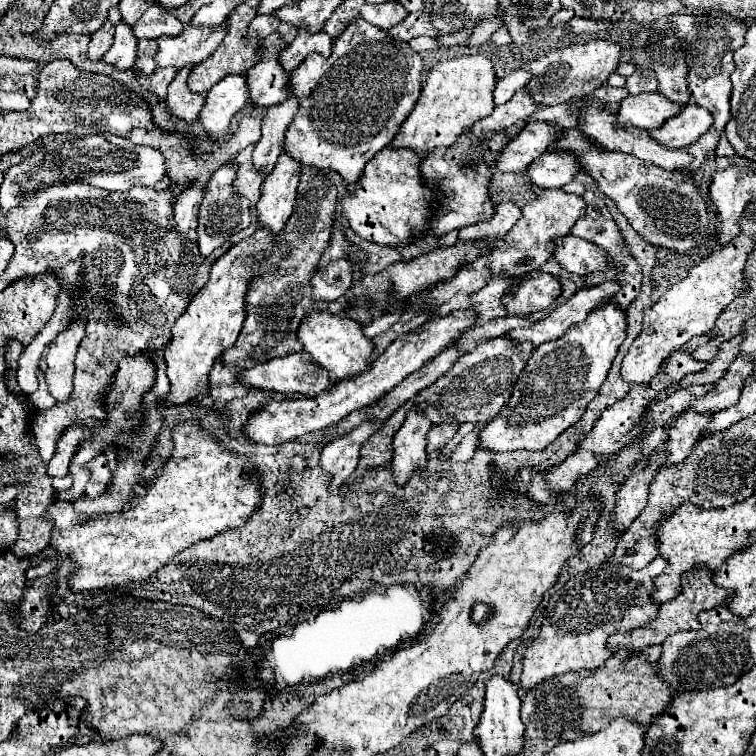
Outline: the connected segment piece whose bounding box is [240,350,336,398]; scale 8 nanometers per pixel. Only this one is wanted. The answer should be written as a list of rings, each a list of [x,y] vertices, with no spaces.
[[[296,352],[296,354],[288,354],[282,358],[274,358],[272,362],[264,362],[258,364],[250,370],[244,370],[240,374],[240,382],[244,382],[246,386],[252,388],[264,388],[264,390],[274,390],[280,394],[302,394],[302,396],[318,396],[324,390],[330,390],[336,382],[328,376],[326,370],[322,370],[322,366],[318,366],[312,356],[308,352]]]

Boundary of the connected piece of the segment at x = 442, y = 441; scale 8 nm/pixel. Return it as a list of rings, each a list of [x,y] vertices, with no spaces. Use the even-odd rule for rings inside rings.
[[[440,424],[440,426],[434,426],[430,432],[428,432],[428,454],[434,454],[438,450],[442,450],[450,440],[452,436],[458,432],[460,424]]]

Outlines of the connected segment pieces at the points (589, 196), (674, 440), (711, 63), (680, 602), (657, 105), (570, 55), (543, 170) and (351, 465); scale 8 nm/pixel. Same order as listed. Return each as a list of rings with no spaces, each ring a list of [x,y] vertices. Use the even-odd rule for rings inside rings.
[[[586,192],[584,198],[586,198],[586,218],[578,218],[578,222],[574,224],[572,234],[578,236],[578,238],[588,240],[588,242],[592,242],[592,244],[598,244],[598,246],[602,246],[602,248],[608,250],[608,254],[610,254],[610,258],[612,258],[612,264],[614,264],[616,270],[620,270],[618,276],[620,276],[620,280],[622,280],[622,284],[624,284],[624,288],[616,294],[616,304],[620,306],[622,312],[626,312],[628,306],[630,306],[630,304],[638,298],[638,294],[640,294],[642,268],[640,268],[640,264],[636,262],[636,258],[630,254],[630,248],[626,246],[624,236],[622,236],[616,220],[612,218],[612,214],[608,212],[604,200],[602,200],[600,196],[596,196],[594,192]]]
[[[686,410],[684,414],[676,416],[676,420],[672,422],[670,428],[670,436],[668,436],[668,452],[670,458],[666,458],[666,466],[682,462],[686,456],[690,456],[694,444],[700,440],[704,426],[710,424],[712,414],[700,414],[696,410]]]
[[[708,12],[704,22],[698,22],[694,26],[694,32],[686,36],[686,66],[688,66],[688,88],[692,92],[692,98],[696,100],[698,106],[710,110],[714,116],[714,126],[702,136],[694,146],[688,146],[690,154],[694,154],[694,168],[698,168],[706,156],[716,148],[720,134],[730,120],[730,94],[732,94],[732,82],[730,74],[734,70],[734,50],[738,50],[744,44],[744,34],[748,26],[730,14],[722,12]]]
[[[696,566],[692,572],[686,572],[682,578],[684,578],[684,588],[682,588],[682,594],[678,594],[676,598],[664,602],[660,606],[660,614],[654,622],[648,622],[644,628],[634,628],[630,630],[628,634],[620,634],[620,640],[614,642],[616,648],[618,646],[624,646],[624,648],[630,648],[630,650],[642,650],[642,648],[648,648],[652,644],[662,644],[666,636],[674,634],[674,632],[680,632],[680,630],[696,630],[698,628],[698,614],[702,610],[710,610],[718,604],[726,604],[726,600],[732,598],[730,590],[722,588],[722,586],[716,586],[714,580],[712,580],[714,572],[710,572],[710,568],[706,566]]]
[[[638,94],[622,100],[618,110],[618,126],[634,126],[644,130],[660,128],[668,118],[680,114],[684,104],[672,102],[662,94]]]
[[[590,40],[586,44],[572,44],[560,50],[552,50],[546,56],[532,60],[524,66],[524,70],[530,70],[534,74],[534,82],[526,86],[528,90],[534,90],[534,98],[546,106],[554,104],[566,104],[574,96],[586,96],[592,94],[596,88],[604,86],[610,74],[616,72],[624,48],[618,42],[612,40]]]
[[[548,150],[542,158],[538,158],[538,162],[530,164],[526,174],[530,174],[534,186],[562,188],[582,170],[574,156],[574,152],[566,150]]]
[[[366,420],[360,426],[356,426],[352,432],[336,438],[334,442],[326,444],[322,448],[320,466],[322,470],[332,474],[332,486],[340,486],[348,480],[348,476],[356,470],[360,448],[362,444],[384,426],[386,420]]]

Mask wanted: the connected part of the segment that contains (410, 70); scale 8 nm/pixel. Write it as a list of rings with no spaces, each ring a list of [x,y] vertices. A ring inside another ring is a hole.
[[[364,18],[354,20],[342,36],[334,40],[334,48],[330,34],[308,34],[300,30],[280,60],[286,70],[292,72],[296,68],[290,88],[300,100],[298,114],[286,132],[284,152],[300,164],[332,168],[348,184],[358,182],[366,162],[394,140],[422,90],[424,62],[420,54],[414,52],[408,42],[390,38],[386,30],[372,26]]]

